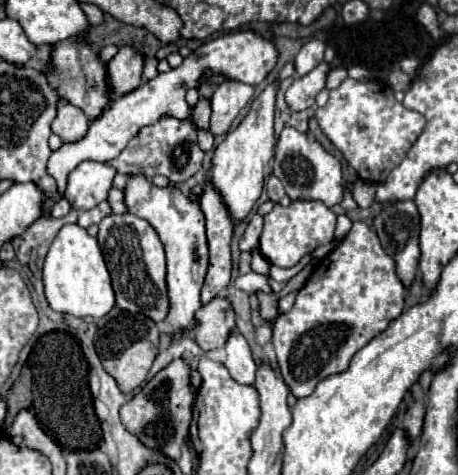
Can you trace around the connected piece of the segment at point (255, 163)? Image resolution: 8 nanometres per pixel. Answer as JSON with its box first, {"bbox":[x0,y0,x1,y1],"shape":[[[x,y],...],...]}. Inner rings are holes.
{"bbox":[211,63,295,221],"shape":[[[285,63],[279,71],[279,77],[263,89],[261,95],[257,95],[251,103],[251,109],[243,117],[243,121],[231,129],[225,139],[217,145],[213,155],[213,167],[211,167],[211,183],[215,189],[223,195],[223,203],[227,203],[227,209],[231,211],[231,217],[235,221],[245,219],[245,215],[253,209],[255,201],[259,199],[263,191],[263,179],[265,179],[265,167],[273,159],[273,147],[275,147],[275,135],[273,135],[273,113],[275,113],[275,95],[277,87],[283,79],[295,75],[293,63]]]}

